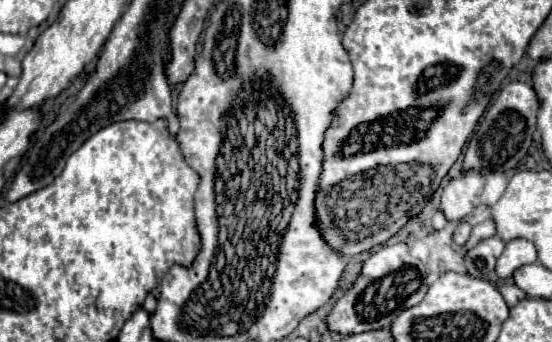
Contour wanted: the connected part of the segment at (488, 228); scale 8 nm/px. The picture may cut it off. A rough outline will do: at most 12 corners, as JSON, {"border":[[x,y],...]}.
{"border":[[492,218],[472,228],[470,240],[462,250],[496,234]]}

